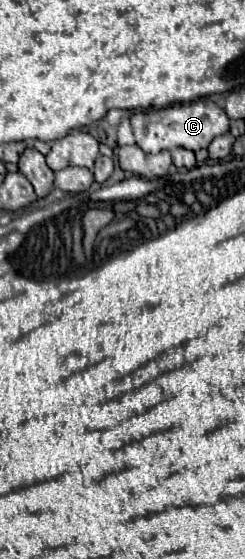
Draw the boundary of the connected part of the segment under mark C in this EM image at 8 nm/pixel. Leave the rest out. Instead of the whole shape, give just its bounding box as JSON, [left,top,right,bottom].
[130,99,228,153]

